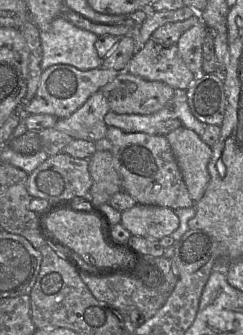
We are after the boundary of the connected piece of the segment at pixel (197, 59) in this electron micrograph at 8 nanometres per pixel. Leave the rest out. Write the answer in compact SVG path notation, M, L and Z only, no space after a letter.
M200 22L184 32L176 44L182 60L195 74L195 79L206 74L202 71L202 45L208 30L206 24Z

